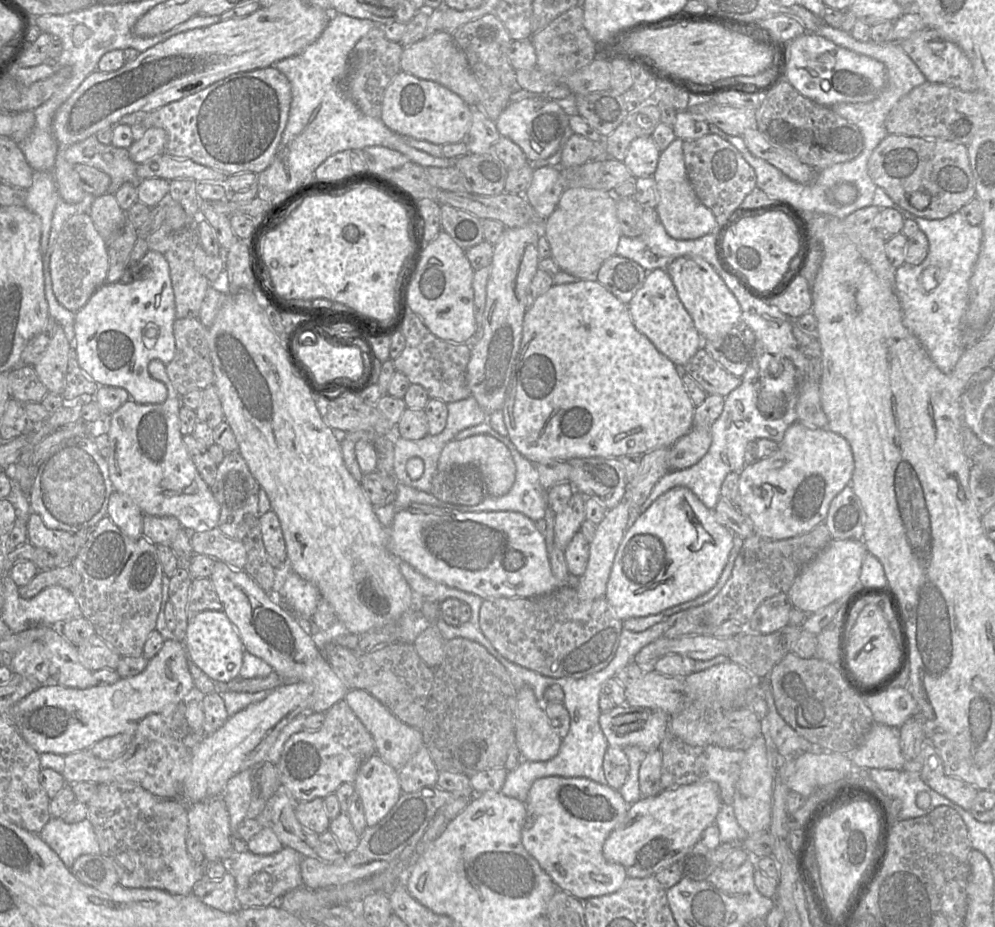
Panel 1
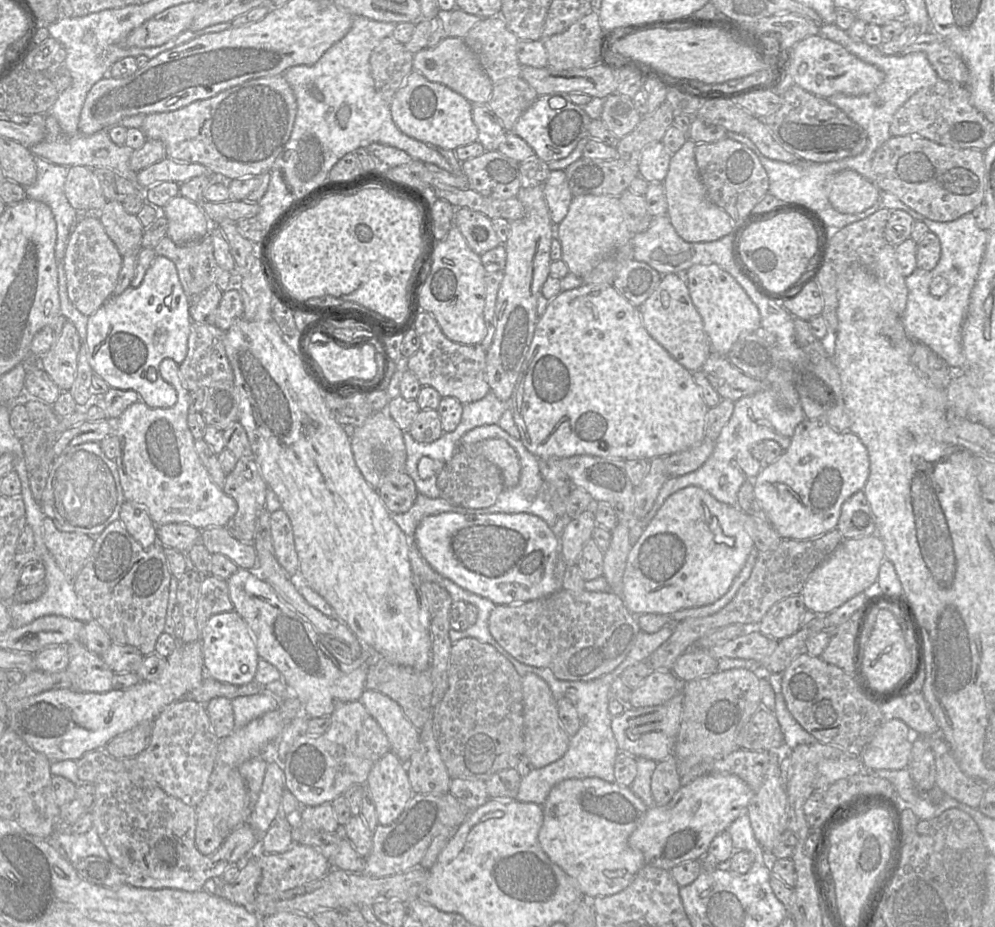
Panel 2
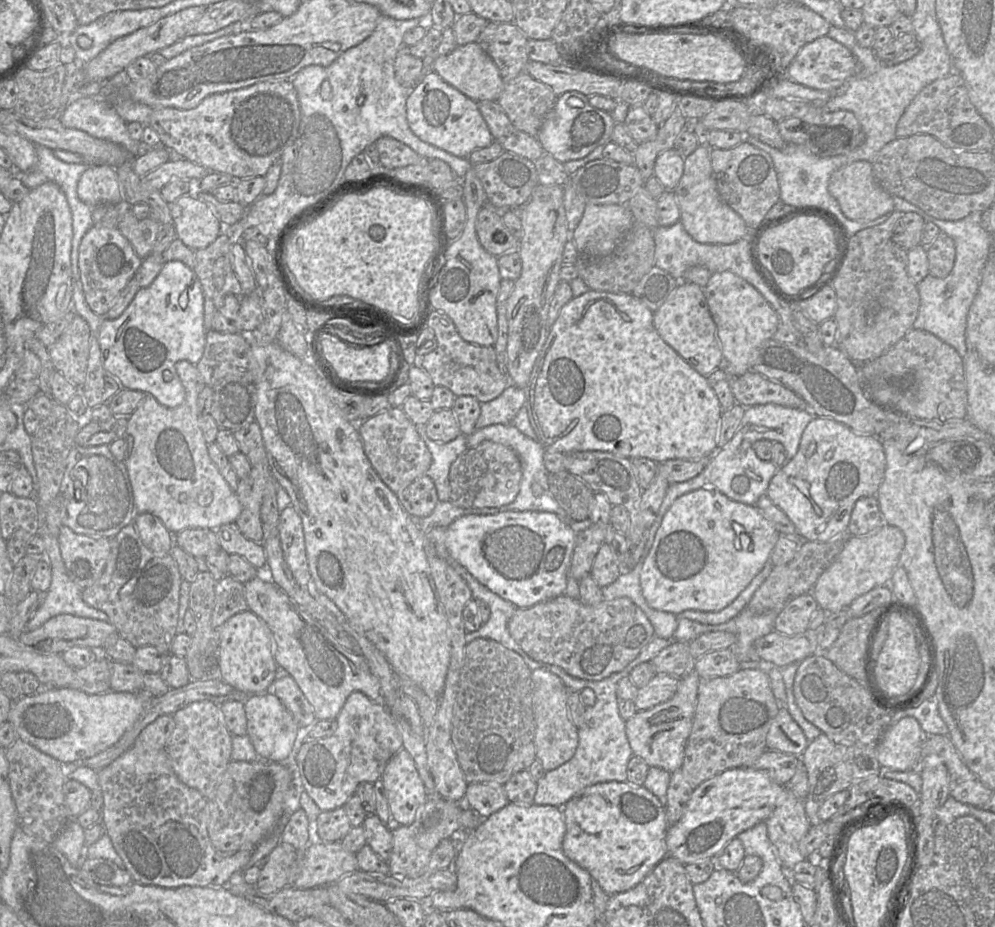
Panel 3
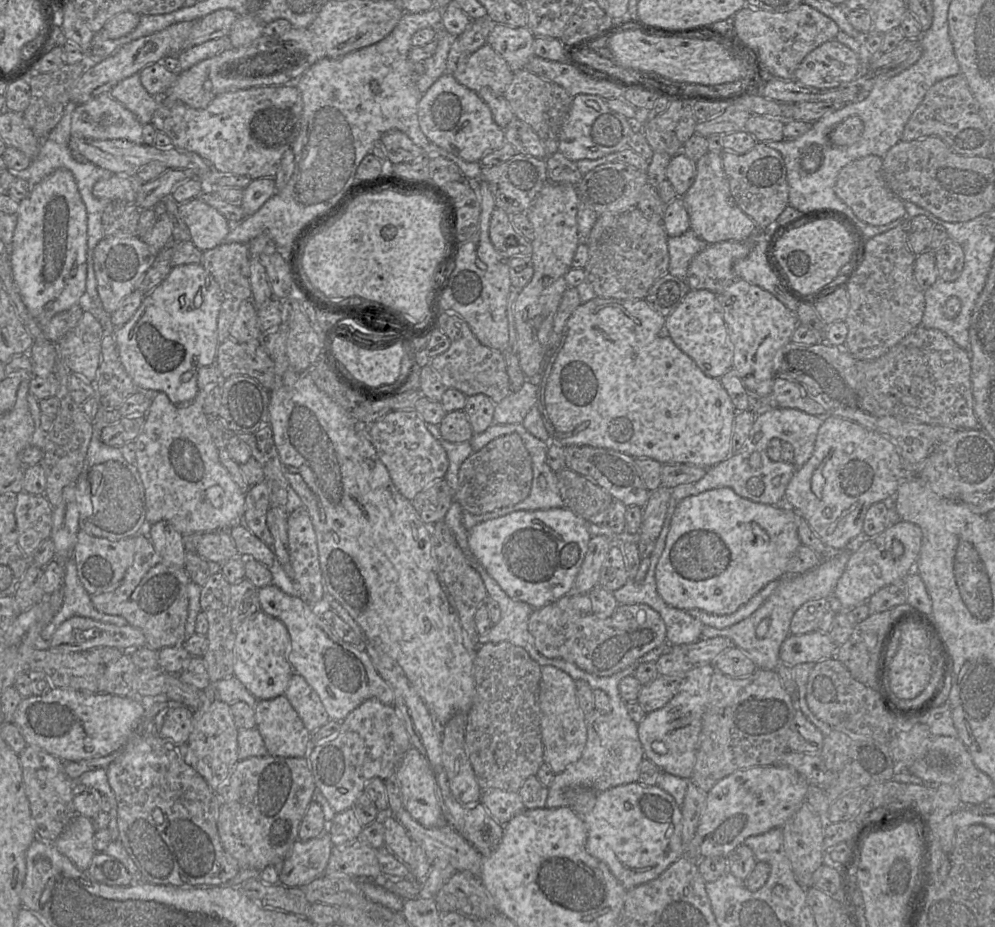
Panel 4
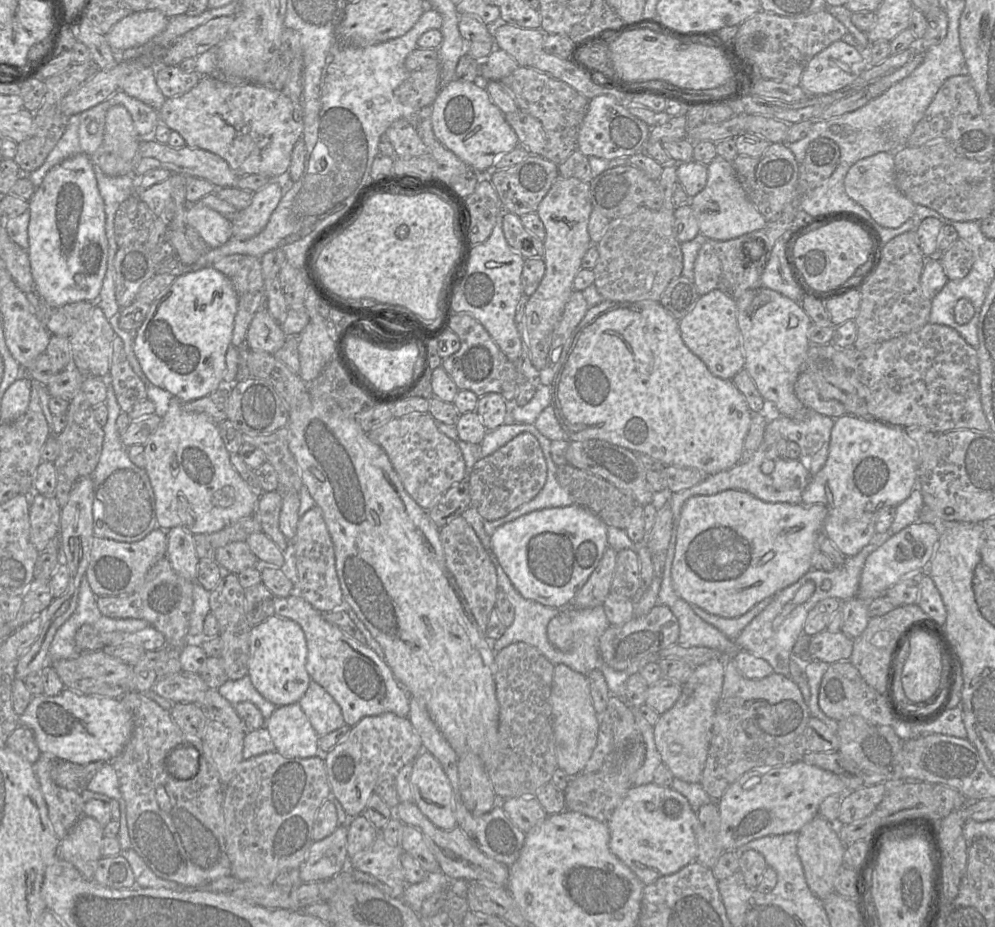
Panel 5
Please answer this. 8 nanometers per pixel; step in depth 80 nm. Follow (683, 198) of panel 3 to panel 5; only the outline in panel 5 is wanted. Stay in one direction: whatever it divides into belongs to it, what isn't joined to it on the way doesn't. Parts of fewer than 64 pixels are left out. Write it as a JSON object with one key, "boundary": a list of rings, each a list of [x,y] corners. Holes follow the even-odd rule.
{"boundary":[[[717,155],[707,165],[707,170],[708,177],[705,188],[691,198],[689,205],[698,221],[701,235],[707,239],[727,241],[765,227],[768,222],[748,198],[732,163]]]}

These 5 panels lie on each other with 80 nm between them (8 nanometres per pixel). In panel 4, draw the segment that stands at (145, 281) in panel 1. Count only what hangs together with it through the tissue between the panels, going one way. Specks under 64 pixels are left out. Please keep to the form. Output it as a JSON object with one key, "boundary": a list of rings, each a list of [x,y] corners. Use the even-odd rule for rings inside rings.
{"boundary":[[[201,264],[171,268],[166,279],[144,297],[133,317],[113,332],[121,363],[139,390],[163,392],[173,404],[197,396],[199,369],[215,363],[221,305],[219,285]]]}

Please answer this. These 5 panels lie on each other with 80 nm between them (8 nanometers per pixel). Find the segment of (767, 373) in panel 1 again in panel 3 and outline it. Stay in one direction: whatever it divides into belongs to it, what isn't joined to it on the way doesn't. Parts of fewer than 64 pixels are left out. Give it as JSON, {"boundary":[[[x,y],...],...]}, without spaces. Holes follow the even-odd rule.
{"boundary":[[[776,404],[747,407],[741,425],[733,438],[711,456],[704,470],[691,480],[669,485],[653,525],[649,531],[644,532],[637,544],[631,545],[631,569],[637,565],[642,567],[664,515],[680,496],[698,489],[715,489],[729,499],[747,505],[755,505],[761,497],[766,497],[770,481],[781,466],[759,458],[753,449],[754,444],[761,440],[779,442],[784,446],[787,461],[789,461],[796,455],[797,442],[801,440],[805,428],[814,418],[815,416],[809,410],[789,408]]]}

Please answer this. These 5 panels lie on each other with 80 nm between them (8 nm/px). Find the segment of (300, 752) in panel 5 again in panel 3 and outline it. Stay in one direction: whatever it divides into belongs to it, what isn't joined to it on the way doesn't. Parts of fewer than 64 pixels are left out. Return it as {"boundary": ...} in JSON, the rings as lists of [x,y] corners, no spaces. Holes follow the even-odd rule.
{"boundary":[[[267,692],[249,696],[243,701],[247,717],[246,735],[249,736],[258,759],[274,762],[286,762],[292,753],[300,726],[282,702]]]}

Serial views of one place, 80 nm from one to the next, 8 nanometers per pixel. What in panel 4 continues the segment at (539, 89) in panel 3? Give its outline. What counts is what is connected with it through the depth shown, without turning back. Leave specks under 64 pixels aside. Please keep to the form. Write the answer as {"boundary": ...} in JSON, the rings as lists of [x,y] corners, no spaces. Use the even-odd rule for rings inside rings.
{"boundary":[[[525,68],[513,74],[503,96],[509,102],[514,116],[529,124],[538,134],[547,157],[558,152],[560,126],[570,111],[573,96],[560,85],[543,79]]]}

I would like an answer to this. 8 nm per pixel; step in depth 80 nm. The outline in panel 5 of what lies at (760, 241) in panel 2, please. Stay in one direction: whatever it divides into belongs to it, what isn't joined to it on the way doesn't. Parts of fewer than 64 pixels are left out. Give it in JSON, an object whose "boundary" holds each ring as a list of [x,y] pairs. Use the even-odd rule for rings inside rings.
{"boundary":[[[837,221],[822,226],[790,243],[788,254],[794,259],[799,271],[806,282],[817,290],[830,290],[845,286],[844,284],[854,275],[856,270],[869,261],[869,266],[874,263],[874,256],[880,249],[880,243],[875,236],[863,226],[847,221]]]}

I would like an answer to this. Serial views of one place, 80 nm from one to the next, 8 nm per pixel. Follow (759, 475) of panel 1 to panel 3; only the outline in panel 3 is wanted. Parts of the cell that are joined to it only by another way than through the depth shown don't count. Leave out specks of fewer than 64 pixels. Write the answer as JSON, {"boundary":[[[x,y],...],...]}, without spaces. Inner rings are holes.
{"boundary":[[[815,417],[803,432],[796,455],[781,466],[771,479],[766,497],[793,523],[800,541],[826,542],[847,532],[856,501],[861,497],[875,496],[885,468],[885,451],[878,437],[857,433],[830,418]]]}

